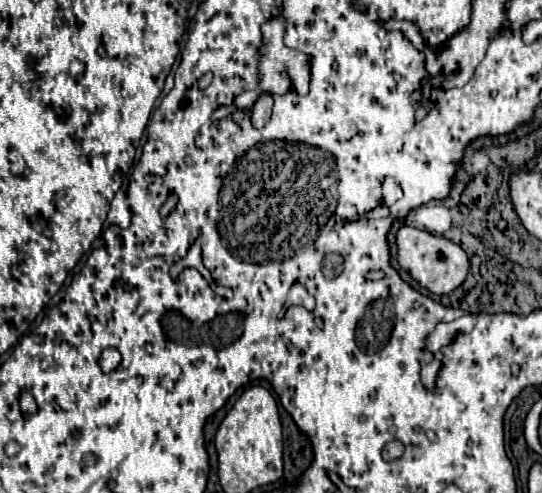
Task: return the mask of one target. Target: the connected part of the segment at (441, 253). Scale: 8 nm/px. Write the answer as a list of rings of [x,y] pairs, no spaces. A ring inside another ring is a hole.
[[[407,225],[399,227],[395,243],[397,243],[397,263],[401,265],[401,269],[409,271],[411,277],[419,281],[421,287],[429,289],[431,293],[437,293],[437,295],[451,293],[465,281],[469,271],[469,259],[457,243],[417,227],[407,227]],[[409,235],[413,235],[411,241],[409,241]]]

